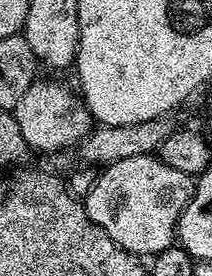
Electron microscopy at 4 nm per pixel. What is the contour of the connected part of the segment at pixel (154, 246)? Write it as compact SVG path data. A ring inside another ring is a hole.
M156 154L123 157L102 171L83 197L87 217L132 255L152 257L174 246L177 224L193 196L194 176L171 169Z

